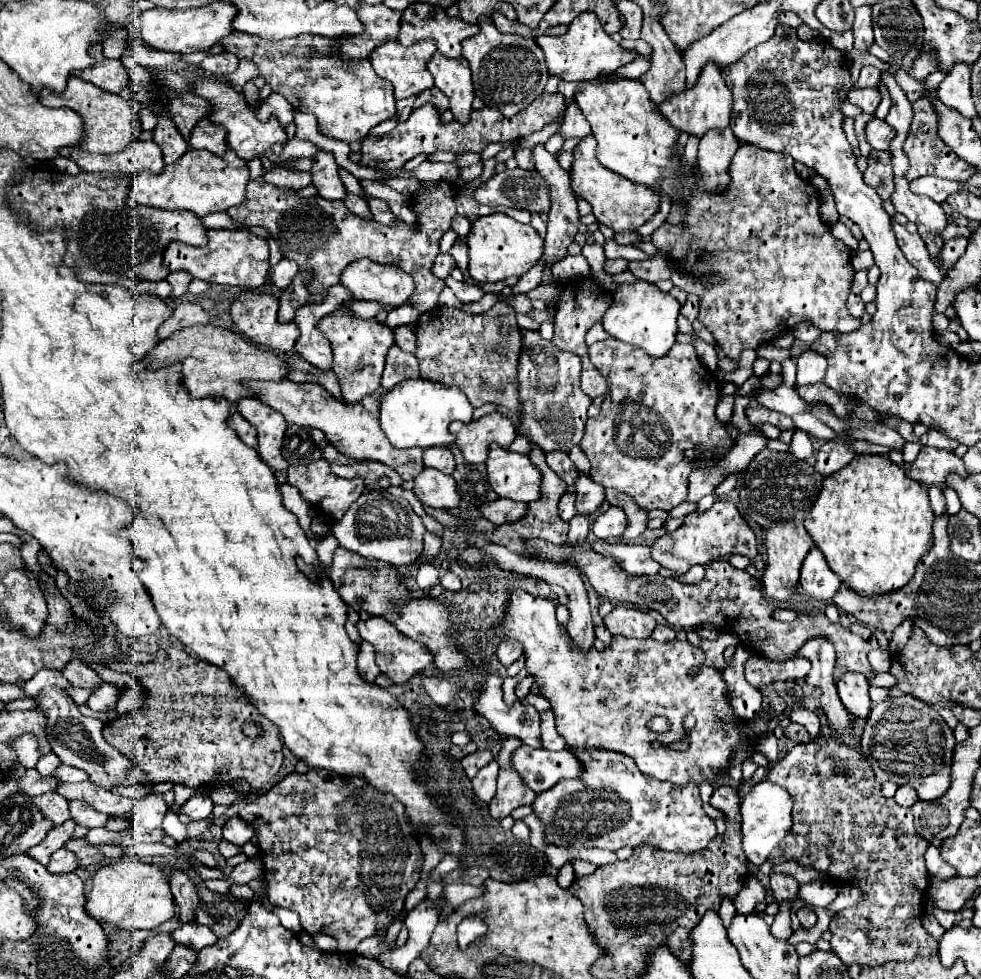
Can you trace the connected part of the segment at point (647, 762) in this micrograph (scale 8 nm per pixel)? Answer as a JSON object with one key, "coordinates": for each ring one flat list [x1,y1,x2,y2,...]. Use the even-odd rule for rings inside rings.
{"coordinates":[[519,587,509,589,509,601,505,607,505,617,499,627,505,641,519,641,523,647,525,663,529,673,539,683,543,695,553,705,553,713,557,719,557,731,565,737,567,747,579,747,579,749,611,749,625,753,633,757,639,771,643,775,671,781,671,783,703,783,707,779,715,779,717,785,723,777,717,779,717,773,721,769,729,769,729,759,733,755,735,745,745,739,747,743,755,745,767,731,769,731,769,715,759,713,753,721,741,721,733,709,729,707,729,701,725,697,725,683,721,679,721,673,713,667,705,665,703,651,699,647,689,645,687,641,667,641,659,643,653,639,627,639,627,637,613,637,613,643,605,651,591,649,587,655,583,651,571,651,569,649,569,635,565,627,561,627,555,619,555,607,549,599,535,597],[693,667,699,667,697,675,689,675],[655,715,663,715,671,721,671,729,667,733,653,733,647,729,647,721],[687,715,693,715,697,719,695,727,687,733,691,739,691,747,685,753,669,749,669,743,679,741,685,737,683,719],[653,741,661,741,663,747,655,749]]}

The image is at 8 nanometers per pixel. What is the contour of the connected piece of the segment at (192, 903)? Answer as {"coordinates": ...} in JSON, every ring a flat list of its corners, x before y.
{"coordinates":[[173,871,169,883,171,883,175,903,179,907,181,923,195,923,195,909,199,905,195,885,191,883,191,879,183,871]]}

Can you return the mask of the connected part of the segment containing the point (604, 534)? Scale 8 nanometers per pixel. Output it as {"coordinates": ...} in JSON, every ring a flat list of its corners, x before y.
{"coordinates":[[609,507,605,513,601,513,593,521,593,527,591,527,593,535,597,539,605,539,605,541,619,539,625,529,627,529,627,517,621,507]]}

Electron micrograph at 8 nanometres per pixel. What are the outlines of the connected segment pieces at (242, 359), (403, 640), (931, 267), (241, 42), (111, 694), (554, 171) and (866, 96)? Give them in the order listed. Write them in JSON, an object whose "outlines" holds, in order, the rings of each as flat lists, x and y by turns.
{"outlines":[[[193,325,173,333,169,339,161,341,151,351,151,359,147,359,147,367,169,367,169,363,181,363,183,385,191,397,219,395,227,401,239,401,251,395,247,387,243,387,243,379,279,381,287,375,287,367,279,355,245,341,233,331,213,325]],[[369,617,367,621,357,621,357,631,361,635,363,641,371,643,375,649,375,661,379,665,379,669,391,677,395,683,405,683,407,679,411,679,411,675,415,675,419,669,427,667,433,663,433,655,429,653,429,649,417,641,407,639,405,635,401,635,389,621,385,621,383,617]],[[893,219,893,223,891,223,891,227,893,227,893,233,895,233,895,237,897,237,897,243,899,243,903,255,907,257,907,261,917,267,917,271,919,271,919,275,921,275,923,279,933,281,933,285,939,287,939,283,943,281,943,273,939,271,939,267,935,267,935,263,931,263,931,255,929,255,929,251,927,251,927,247,925,247,923,239,921,239,919,235,909,233,909,231,907,231,903,225,899,225,895,219]],[[233,31,231,35,221,39,221,47,223,47,223,51,237,55,239,59,253,61,259,69,259,75,271,85,271,91,283,95,297,111,313,113,319,123,319,133,339,139,339,141,347,141,347,143,361,141,369,135,371,127,375,127,381,121,387,121,395,115,393,87,391,87,391,83,387,83,383,77,379,77,373,71,373,67,367,59,345,61,333,49,327,49,327,53,317,53,313,39,315,39,313,35,299,35,299,37,281,39,281,41,263,41,263,39]],[[103,683,91,697,89,697,89,709,93,711,113,711,119,699,119,687,111,683]],[[543,145,533,147,533,161,537,171,543,175,547,187,549,187,549,195,551,195,551,211,549,211,549,221,547,221,547,235,545,235,545,253,543,253,543,269,553,267,555,263,559,263,563,257,567,257,567,247,573,243,577,231,579,231,579,207,577,207,577,199,571,191,569,185,569,171,565,171,559,163,557,157,547,153]],[[865,87,865,89,853,89,853,91,849,91,847,99,853,105,861,107,863,113,873,113,877,109,879,101,881,101,881,95,879,95,879,91,875,87]]]}

